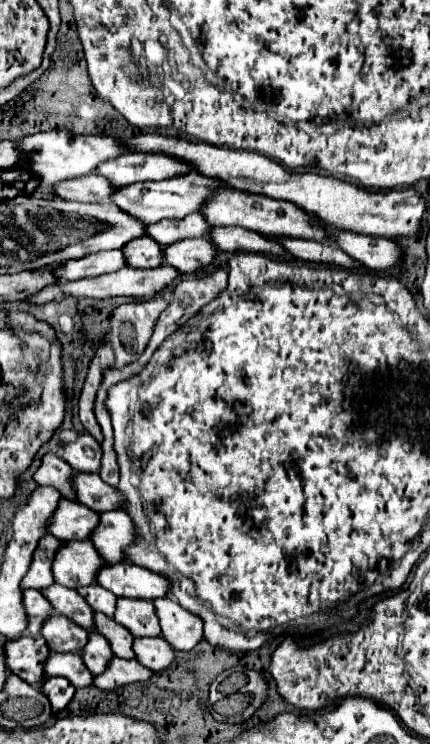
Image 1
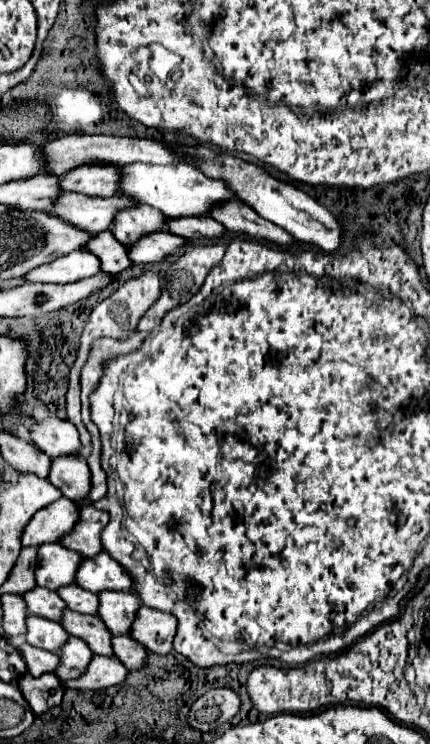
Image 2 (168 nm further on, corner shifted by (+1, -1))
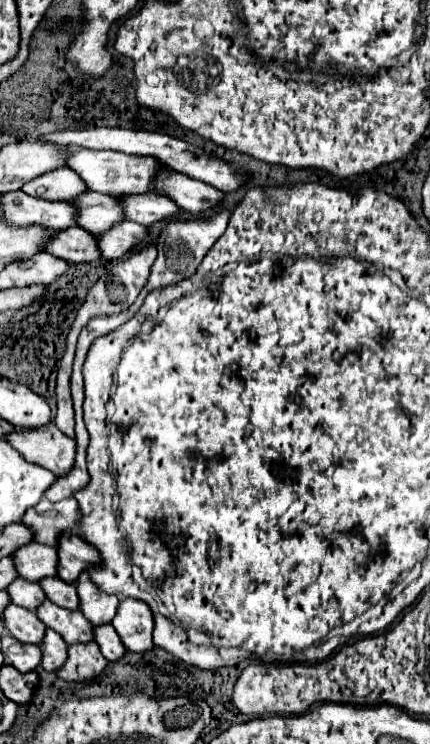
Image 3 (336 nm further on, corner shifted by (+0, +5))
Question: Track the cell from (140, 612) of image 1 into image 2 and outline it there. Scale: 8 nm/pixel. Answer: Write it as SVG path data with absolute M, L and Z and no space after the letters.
M99 592L99 618L107 626L113 636L129 634L131 622L135 620L135 612L141 606L135 592Z

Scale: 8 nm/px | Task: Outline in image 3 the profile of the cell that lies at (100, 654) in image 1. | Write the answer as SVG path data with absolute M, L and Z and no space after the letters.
M48 628L42 642L42 654L42 668L48 672L56 672L68 660L68 644L60 634Z

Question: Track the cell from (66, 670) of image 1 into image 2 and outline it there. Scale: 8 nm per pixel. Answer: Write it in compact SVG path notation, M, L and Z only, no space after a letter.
M27 642L23 644L15 644L15 650L21 652L23 656L23 662L27 664L27 672L31 676L41 676L41 674L47 674L47 672L55 672L57 664L59 664L59 656L53 654L53 652L47 652L47 650L39 650L35 646L29 646Z

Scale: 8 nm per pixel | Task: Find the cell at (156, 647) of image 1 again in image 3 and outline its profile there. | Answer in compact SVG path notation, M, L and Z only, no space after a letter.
M110 624L96 626L96 644L100 646L104 658L108 658L110 662L116 662L126 654L126 648L122 646L120 636L116 634L114 626L110 626Z

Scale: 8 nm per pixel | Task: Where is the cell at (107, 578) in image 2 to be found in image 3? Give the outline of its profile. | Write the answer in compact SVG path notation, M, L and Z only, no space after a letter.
M66 530L60 536L60 578L66 582L76 582L78 576L94 566L100 566L98 550L88 544L78 530Z

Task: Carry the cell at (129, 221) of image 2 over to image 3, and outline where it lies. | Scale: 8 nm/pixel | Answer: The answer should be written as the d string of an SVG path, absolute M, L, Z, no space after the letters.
M88 192L80 198L74 198L78 210L80 210L80 228L102 234L108 232L112 226L126 220L124 206L112 196L100 194L100 192Z

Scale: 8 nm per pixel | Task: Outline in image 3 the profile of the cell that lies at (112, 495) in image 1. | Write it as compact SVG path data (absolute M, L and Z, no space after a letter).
M46 426L44 430L18 430L12 438L6 438L28 462L48 468L58 478L66 476L76 462L76 442L56 430L56 426Z

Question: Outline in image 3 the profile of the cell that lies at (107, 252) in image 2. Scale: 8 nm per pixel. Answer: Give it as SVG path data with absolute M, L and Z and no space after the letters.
M84 228L60 230L46 246L46 252L68 262L96 262L102 258L98 236Z

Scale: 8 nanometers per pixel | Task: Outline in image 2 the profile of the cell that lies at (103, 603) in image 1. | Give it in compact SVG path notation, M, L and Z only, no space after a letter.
M69 584L65 588L59 588L57 594L63 598L67 608L73 612L81 612L81 614L95 614L97 612L97 606L99 606L97 594L87 592L83 588L79 588L77 584Z

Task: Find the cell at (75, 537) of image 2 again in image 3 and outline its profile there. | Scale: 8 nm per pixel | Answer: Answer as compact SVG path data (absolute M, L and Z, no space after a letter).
M42 498L42 502L24 514L22 522L36 526L36 542L56 546L60 542L60 534L64 530L70 530L70 524L80 526L82 512L76 498L66 498L60 502L48 502Z

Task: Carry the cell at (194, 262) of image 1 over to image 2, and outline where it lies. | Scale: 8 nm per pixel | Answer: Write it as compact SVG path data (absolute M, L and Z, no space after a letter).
M165 230L151 232L143 238L139 238L135 244L127 246L127 256L131 256L133 264L153 264L161 262L165 256L177 252L185 244L183 238L171 236Z

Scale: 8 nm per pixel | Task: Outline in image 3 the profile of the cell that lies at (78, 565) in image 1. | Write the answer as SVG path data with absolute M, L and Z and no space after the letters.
M30 542L28 546L22 546L14 554L16 558L16 570L20 570L20 576L28 582L40 582L48 576L58 576L58 548L56 546L44 546L40 542Z

